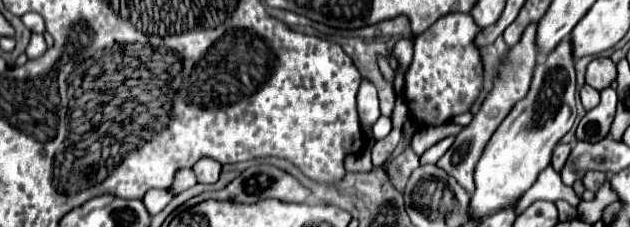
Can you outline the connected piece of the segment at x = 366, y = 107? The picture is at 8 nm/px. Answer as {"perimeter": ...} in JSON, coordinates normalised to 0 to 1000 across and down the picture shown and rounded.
{"perimeter":[[[573,348],[573,383],[567,410],[567,480],[570,480],[573,542],[579,542],[579,551],[592,551],[605,507],[598,401],[586,348]]]}

